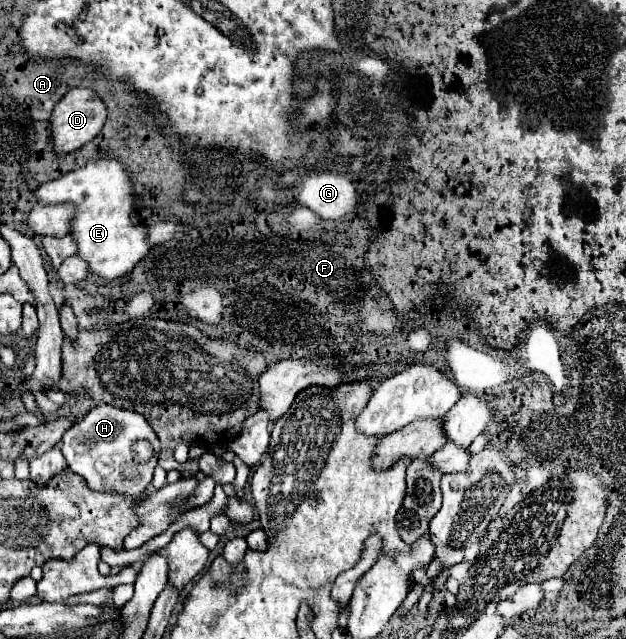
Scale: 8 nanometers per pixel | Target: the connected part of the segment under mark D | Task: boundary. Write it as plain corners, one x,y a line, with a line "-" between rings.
91,88
69,90
59,100
59,104
53,108
53,116
51,116
53,142
55,142
57,154
69,154
69,152
81,148
83,144
87,144
89,140
93,140
101,132
101,126
105,124
105,118
107,118
105,104
101,102
101,98
97,98
97,94

